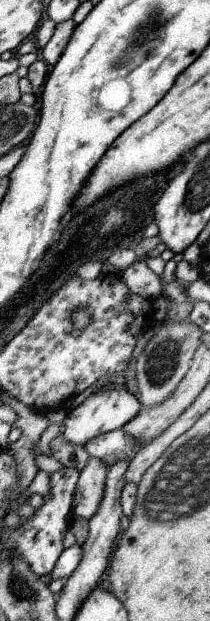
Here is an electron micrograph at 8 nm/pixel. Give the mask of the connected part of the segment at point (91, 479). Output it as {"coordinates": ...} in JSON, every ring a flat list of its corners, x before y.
{"coordinates":[[88,458,79,473,73,498,73,511,88,521,98,513,106,491,107,467,98,459]]}

